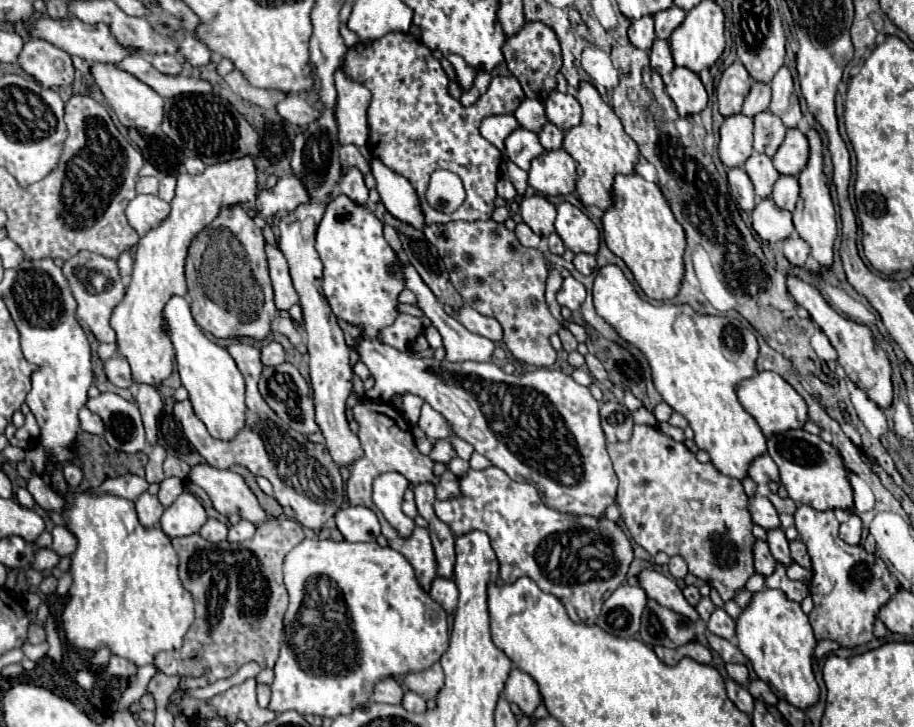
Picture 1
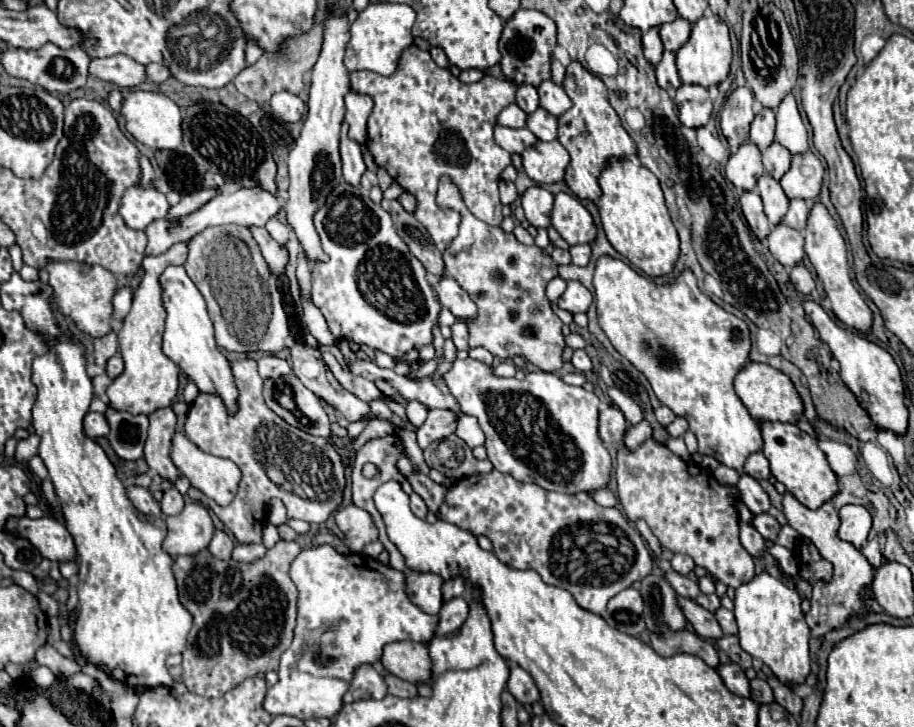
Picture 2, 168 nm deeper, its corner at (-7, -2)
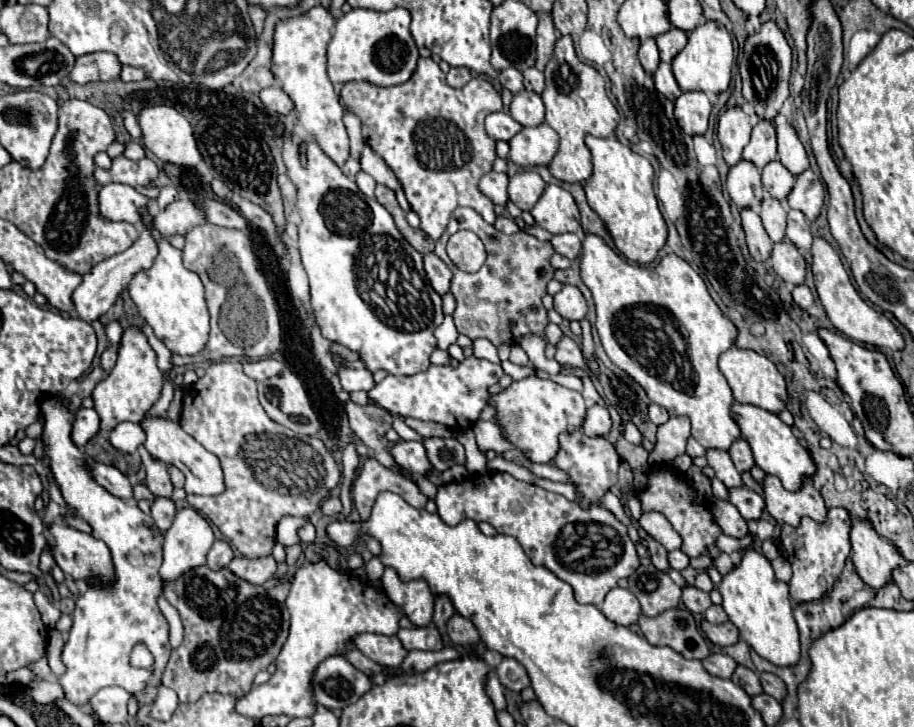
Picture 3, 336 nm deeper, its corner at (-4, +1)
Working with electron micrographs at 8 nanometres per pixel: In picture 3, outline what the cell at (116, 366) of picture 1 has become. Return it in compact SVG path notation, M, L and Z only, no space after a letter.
M109 346L109 348L101 354L101 366L103 366L105 372L111 372L113 366L115 366L115 362L117 362L117 348Z

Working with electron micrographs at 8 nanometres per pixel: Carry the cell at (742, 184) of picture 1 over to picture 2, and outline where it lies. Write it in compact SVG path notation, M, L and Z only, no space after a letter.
M744 191L740 193L740 207L742 207L742 213L748 221L748 227L750 231L758 237L758 241L764 241L770 233L770 223L764 215L764 209L762 209L762 203L760 203L760 195L756 191Z

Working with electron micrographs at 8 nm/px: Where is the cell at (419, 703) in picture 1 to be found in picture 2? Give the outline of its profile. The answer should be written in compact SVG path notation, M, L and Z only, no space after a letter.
M386 673L384 681L386 681L390 695L396 695L396 697L416 697L418 695L414 683L408 683L408 681L392 675L392 673Z

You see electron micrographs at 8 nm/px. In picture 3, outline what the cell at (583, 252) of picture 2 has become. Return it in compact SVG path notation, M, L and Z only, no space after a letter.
M559 234L551 238L553 250L561 256L567 256L569 260L575 260L581 252L581 238L579 234Z

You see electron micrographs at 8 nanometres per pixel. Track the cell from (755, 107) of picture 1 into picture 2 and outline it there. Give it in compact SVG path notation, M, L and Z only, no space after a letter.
M760 109L760 113L754 117L752 127L750 127L750 141L764 151L768 145L774 141L774 129L776 129L776 117L774 111Z

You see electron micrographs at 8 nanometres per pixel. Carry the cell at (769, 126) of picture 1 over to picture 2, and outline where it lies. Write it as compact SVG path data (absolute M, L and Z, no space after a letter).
M776 141L762 155L764 155L764 171L766 171L766 175L780 181L782 175L790 169L792 155L788 155L788 151L784 151L784 147L780 147L780 143L776 143Z

